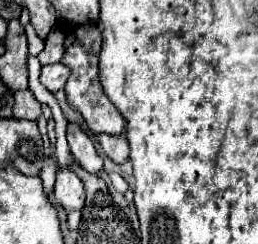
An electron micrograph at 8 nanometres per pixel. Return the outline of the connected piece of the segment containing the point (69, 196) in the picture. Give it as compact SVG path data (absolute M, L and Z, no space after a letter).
M69 170L57 172L55 198L57 198L57 204L65 208L65 212L75 212L85 206L85 188L77 178L77 174Z

